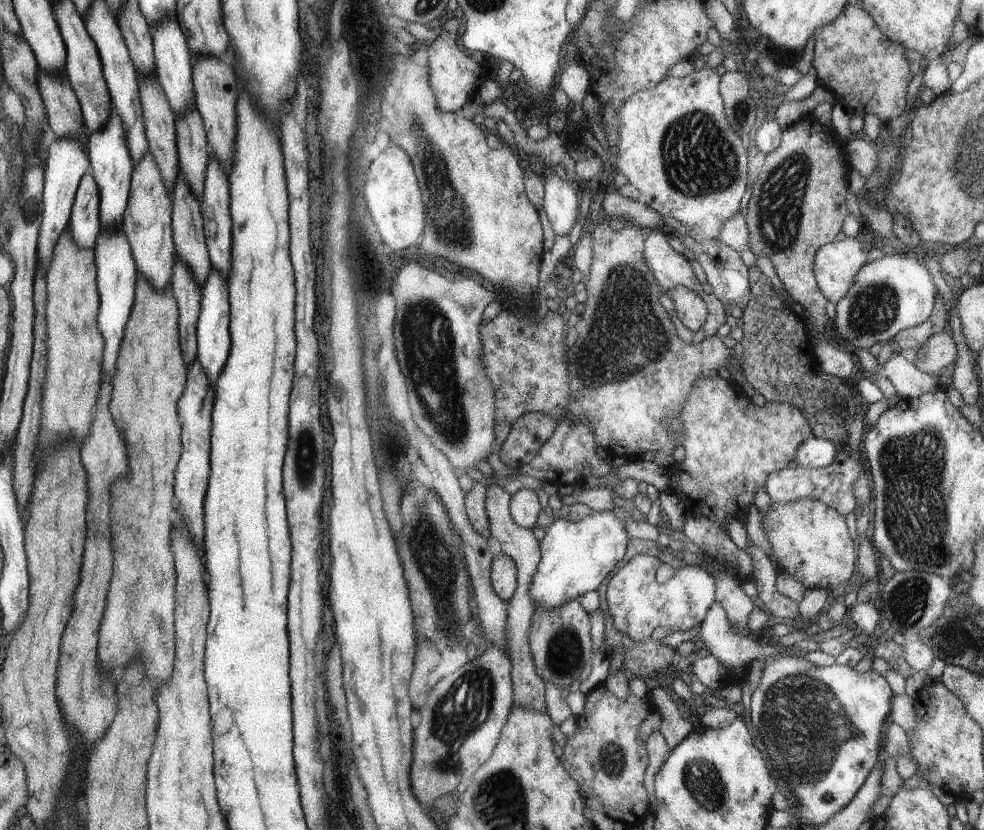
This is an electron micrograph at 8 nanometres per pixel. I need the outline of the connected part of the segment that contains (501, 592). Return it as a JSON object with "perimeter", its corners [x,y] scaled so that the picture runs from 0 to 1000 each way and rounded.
{"perimeter":[[[508,666],[498,680],[498,700],[502,714],[514,727],[525,706],[525,681],[519,671]]]}

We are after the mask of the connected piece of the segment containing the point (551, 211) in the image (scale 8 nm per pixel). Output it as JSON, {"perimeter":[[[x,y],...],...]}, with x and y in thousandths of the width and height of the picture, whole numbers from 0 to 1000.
{"perimeter":[[[553,199],[552,253],[558,264],[560,275],[566,284],[578,282],[580,272],[585,270],[586,236],[574,219],[562,211],[559,199]]]}

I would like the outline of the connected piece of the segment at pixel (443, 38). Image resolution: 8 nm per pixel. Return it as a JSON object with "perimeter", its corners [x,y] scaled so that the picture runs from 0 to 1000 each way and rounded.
{"perimeter":[[[457,19],[450,27],[446,42],[429,59],[429,67],[434,75],[437,105],[441,110],[445,131],[459,136],[466,135],[481,114],[481,108],[485,108],[485,104],[488,104],[485,96],[485,80],[481,77],[481,70],[477,70],[473,60],[466,58],[464,53],[464,31],[468,29],[464,29],[464,23]]]}

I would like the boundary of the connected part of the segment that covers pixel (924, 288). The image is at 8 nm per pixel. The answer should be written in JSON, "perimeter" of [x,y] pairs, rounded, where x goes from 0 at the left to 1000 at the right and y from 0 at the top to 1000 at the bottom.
{"perimeter":[[[922,302],[916,307],[898,308],[879,318],[873,325],[859,357],[850,364],[847,390],[850,390],[853,405],[861,412],[862,417],[867,420],[882,420],[889,412],[905,411],[914,399],[942,386],[948,373],[950,359],[952,359],[950,342],[944,328],[934,316],[922,311]]]}

